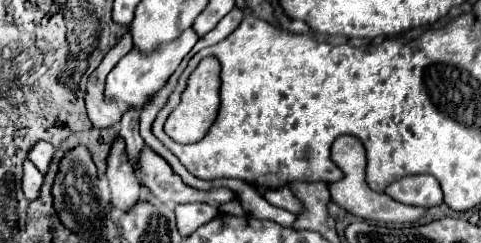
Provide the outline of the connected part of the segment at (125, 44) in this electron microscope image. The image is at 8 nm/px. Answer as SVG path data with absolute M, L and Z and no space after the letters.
M127 31L117 45L103 57L103 61L99 63L99 67L89 75L87 79L87 87L85 87L85 109L87 109L87 117L95 127L113 127L115 123L119 123L123 109L119 107L119 103L115 103L113 99L105 97L105 77L109 75L109 71L115 67L115 63L129 53L133 47L133 39L131 33Z

